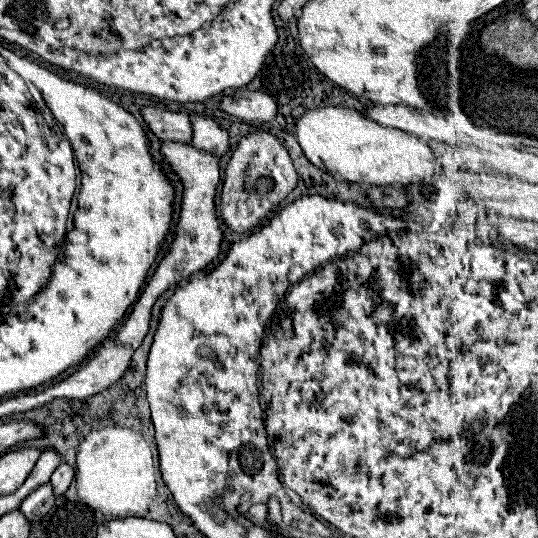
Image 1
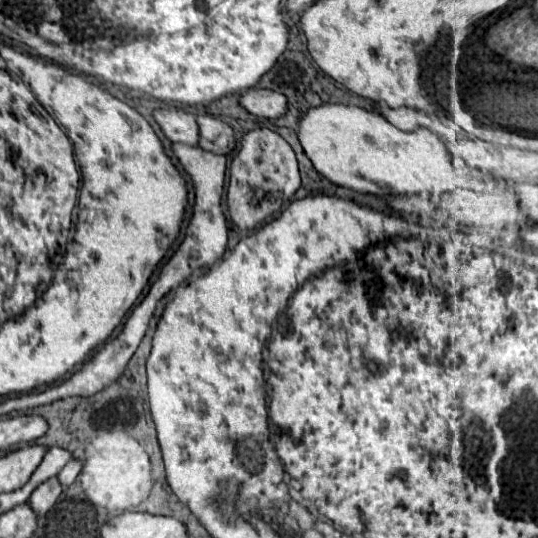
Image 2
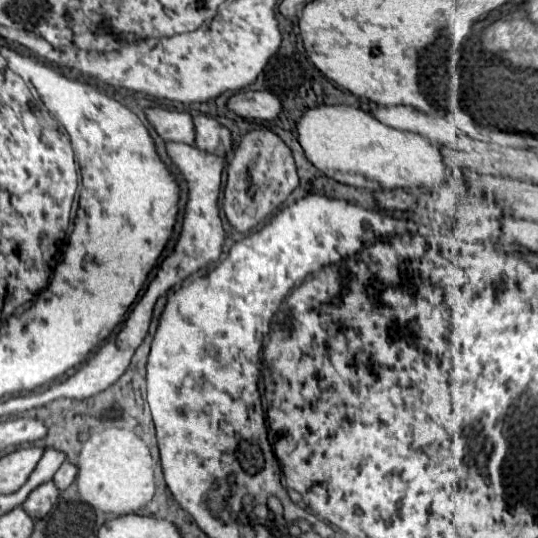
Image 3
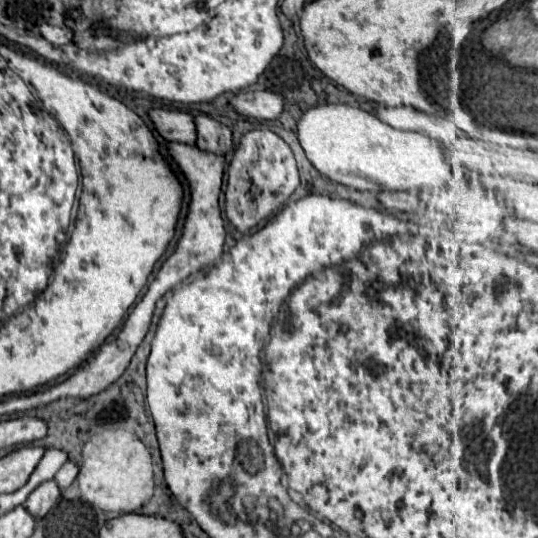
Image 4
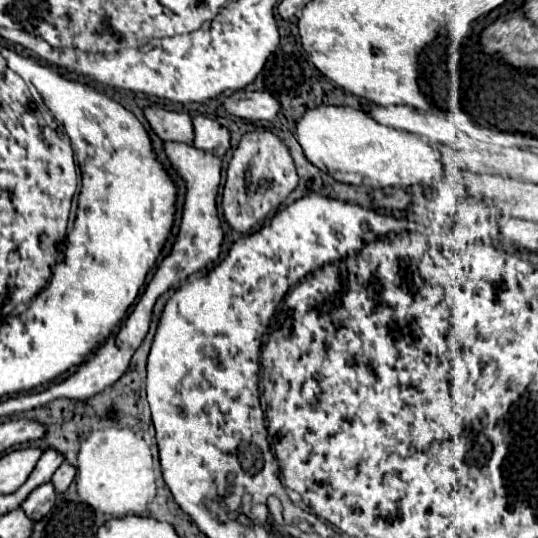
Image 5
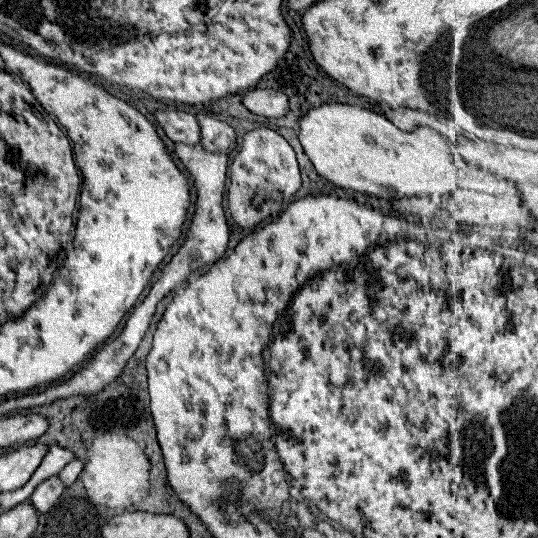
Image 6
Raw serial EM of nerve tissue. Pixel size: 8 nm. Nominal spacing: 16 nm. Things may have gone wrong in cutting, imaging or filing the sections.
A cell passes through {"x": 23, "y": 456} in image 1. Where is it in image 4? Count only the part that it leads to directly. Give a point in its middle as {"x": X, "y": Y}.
{"x": 8, "y": 474}

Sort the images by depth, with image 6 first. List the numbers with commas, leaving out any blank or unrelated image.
6, 2, 4, 3, 5, 1

